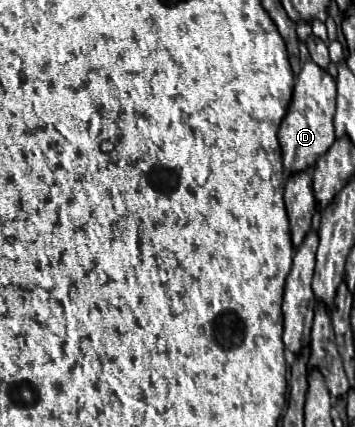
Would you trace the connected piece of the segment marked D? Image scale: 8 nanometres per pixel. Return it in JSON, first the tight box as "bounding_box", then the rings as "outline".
{"bounding_box":[279,60,337,174],"outline":[[[307,60],[295,78],[291,104],[279,126],[279,144],[283,150],[283,164],[287,174],[305,170],[309,164],[315,164],[317,158],[335,142],[333,134],[335,96],[337,96],[335,80],[329,76],[329,72],[317,66],[313,60]]]}

